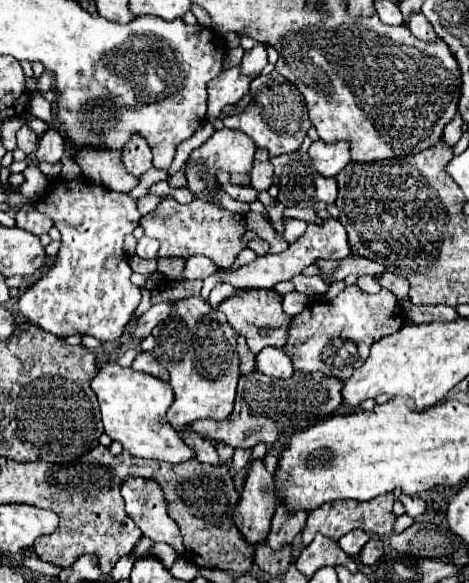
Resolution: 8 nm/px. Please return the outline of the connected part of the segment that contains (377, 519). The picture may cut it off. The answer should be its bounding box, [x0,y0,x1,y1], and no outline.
[301,493,397,547]

